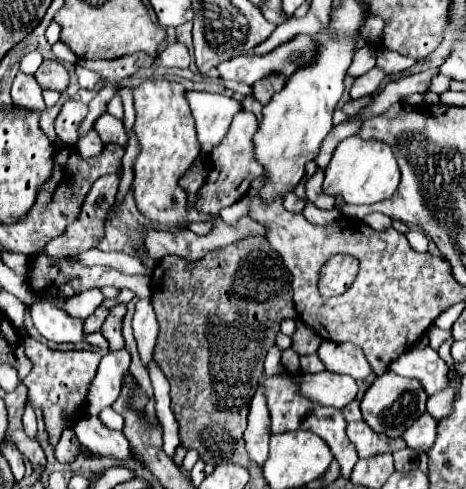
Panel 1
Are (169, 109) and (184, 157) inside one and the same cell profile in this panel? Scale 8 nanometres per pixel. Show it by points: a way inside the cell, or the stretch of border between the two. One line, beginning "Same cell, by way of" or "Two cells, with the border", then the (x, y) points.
Same cell, by way of (172, 141)

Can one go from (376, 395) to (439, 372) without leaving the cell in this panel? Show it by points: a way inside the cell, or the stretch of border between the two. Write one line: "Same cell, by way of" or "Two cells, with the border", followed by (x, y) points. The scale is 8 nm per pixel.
Two cells, with the border (388, 369), (400, 377), (417, 379), (422, 384), (423, 390), (429, 398)

